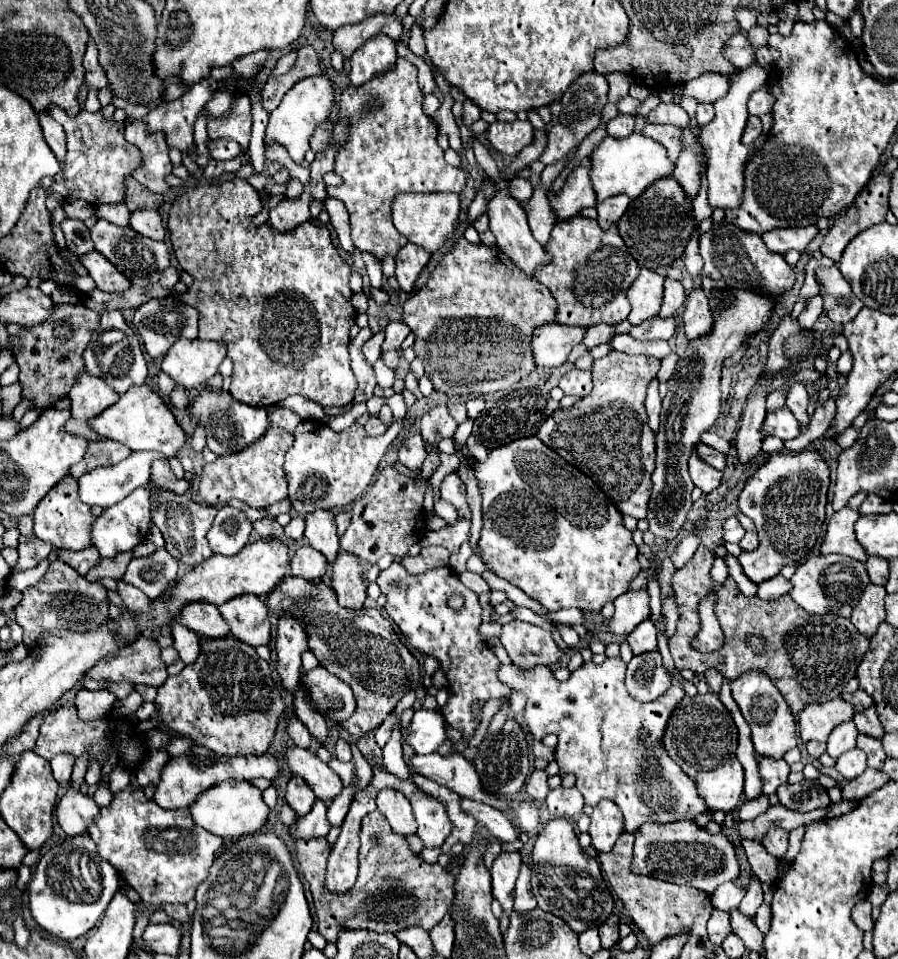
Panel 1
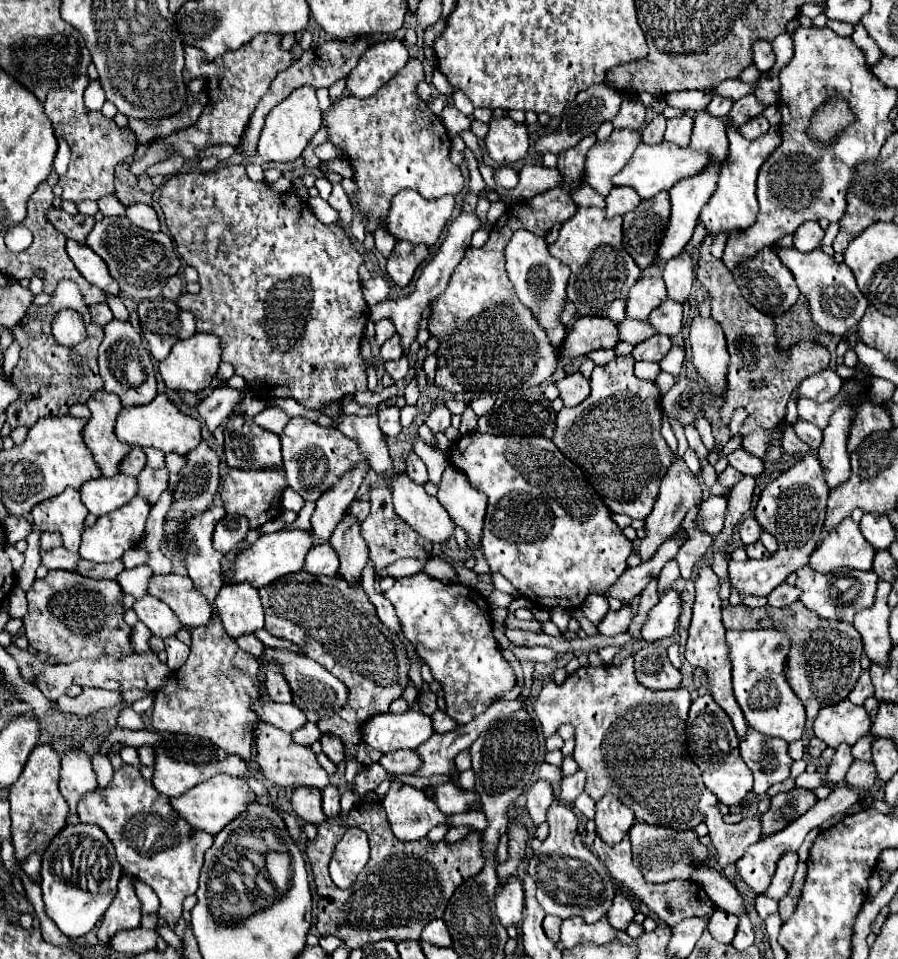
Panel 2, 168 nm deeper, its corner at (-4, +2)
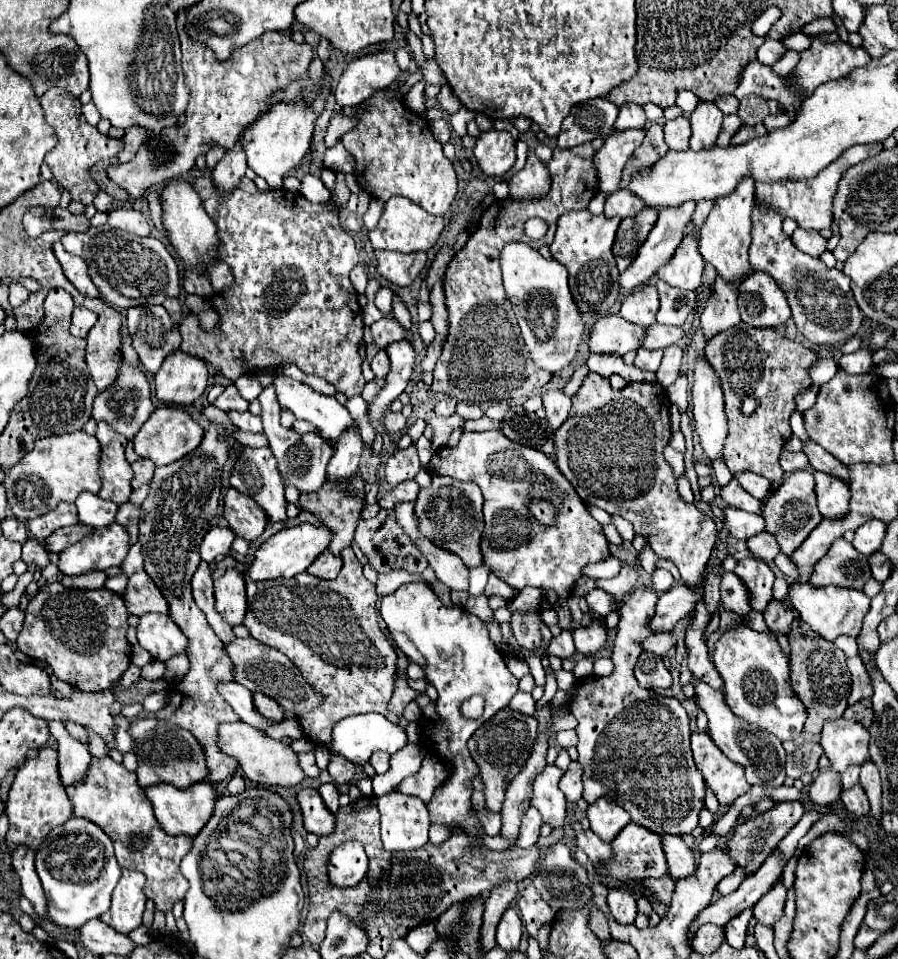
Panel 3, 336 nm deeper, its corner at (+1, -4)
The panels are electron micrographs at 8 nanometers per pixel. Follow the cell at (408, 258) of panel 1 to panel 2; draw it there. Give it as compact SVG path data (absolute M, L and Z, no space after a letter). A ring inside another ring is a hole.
M408 245L404 247L404 251L398 249L398 257L396 257L396 247L388 257L388 265L386 265L386 273L390 275L390 279L400 285L406 287L412 277L414 271L418 269L418 265L428 257L428 247L426 245Z

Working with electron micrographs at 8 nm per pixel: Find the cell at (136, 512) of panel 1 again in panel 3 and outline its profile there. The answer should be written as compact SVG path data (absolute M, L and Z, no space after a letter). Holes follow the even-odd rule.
M113 521L109 527L93 529L89 537L83 537L73 547L61 553L59 569L65 575L81 575L89 571L105 571L113 565L121 565L129 553L131 539L125 527Z

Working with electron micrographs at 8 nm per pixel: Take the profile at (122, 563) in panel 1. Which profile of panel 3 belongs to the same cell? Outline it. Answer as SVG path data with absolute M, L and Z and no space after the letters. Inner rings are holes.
M93 571L93 573L83 573L83 575L65 575L61 583L65 587L77 587L77 589L101 589L107 581L107 575L103 571Z

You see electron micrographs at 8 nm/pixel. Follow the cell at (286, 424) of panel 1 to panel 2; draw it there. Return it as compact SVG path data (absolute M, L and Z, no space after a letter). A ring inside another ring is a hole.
M266 407L264 411L260 411L256 417L254 417L254 423L260 425L262 429L268 429L276 435L282 433L282 429L286 427L286 421L288 421L288 415L280 409L274 409L274 407Z

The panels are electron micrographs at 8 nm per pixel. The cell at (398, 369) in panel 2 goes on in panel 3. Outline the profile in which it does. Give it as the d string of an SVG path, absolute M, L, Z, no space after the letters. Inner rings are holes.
M373 379L371 383L367 383L365 385L365 389L363 389L363 399L367 401L367 403L371 403L379 393L381 393L381 389L385 387L385 379Z

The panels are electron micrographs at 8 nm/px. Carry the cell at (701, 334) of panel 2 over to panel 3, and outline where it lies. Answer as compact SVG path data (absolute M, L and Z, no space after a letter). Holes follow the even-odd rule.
M697 357L695 367L693 367L693 389L691 389L691 401L693 401L693 419L695 419L695 431L701 439L701 447L705 455L713 461L721 457L723 449L723 439L727 435L727 419L723 411L723 389L717 371L713 365L707 363L707 357Z

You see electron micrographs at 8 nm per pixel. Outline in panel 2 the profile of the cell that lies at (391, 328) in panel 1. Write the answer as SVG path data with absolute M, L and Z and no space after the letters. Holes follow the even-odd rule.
M390 337L382 347L380 347L380 359L382 361L396 361L398 357L402 357L402 347L400 347L400 337Z

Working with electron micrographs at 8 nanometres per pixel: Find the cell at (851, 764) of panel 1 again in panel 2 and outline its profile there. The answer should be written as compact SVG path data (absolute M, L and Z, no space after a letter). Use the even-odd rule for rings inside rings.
M854 761L850 767L850 773L846 775L846 785L850 785L852 789L858 789L858 791L872 789L874 781L876 781L874 765L866 763L866 761Z

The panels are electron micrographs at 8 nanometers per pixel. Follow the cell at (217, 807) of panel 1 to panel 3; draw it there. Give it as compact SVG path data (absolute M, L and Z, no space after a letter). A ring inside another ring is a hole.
M207 781L195 783L193 787L187 787L185 791L177 791L175 787L169 787L169 785L161 783L159 787L145 789L145 795L153 803L155 817L161 823L163 831L167 831L169 835L189 835L189 837L195 837L205 827L205 823L213 815L215 801L219 799L215 787L211 783L207 783Z

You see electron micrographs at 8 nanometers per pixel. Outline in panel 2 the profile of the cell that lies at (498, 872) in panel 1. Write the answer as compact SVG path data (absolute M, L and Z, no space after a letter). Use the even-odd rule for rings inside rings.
M510 877L496 893L496 915L504 927L518 927L522 923L524 891L518 877Z

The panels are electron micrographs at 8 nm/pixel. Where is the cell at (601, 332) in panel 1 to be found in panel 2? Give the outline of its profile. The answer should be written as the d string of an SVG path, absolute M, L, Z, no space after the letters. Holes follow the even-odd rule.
M624 319L622 323L618 323L620 329L620 339L632 345L638 345L646 339L650 339L654 333L654 329L650 329L650 321L634 321L634 319Z

